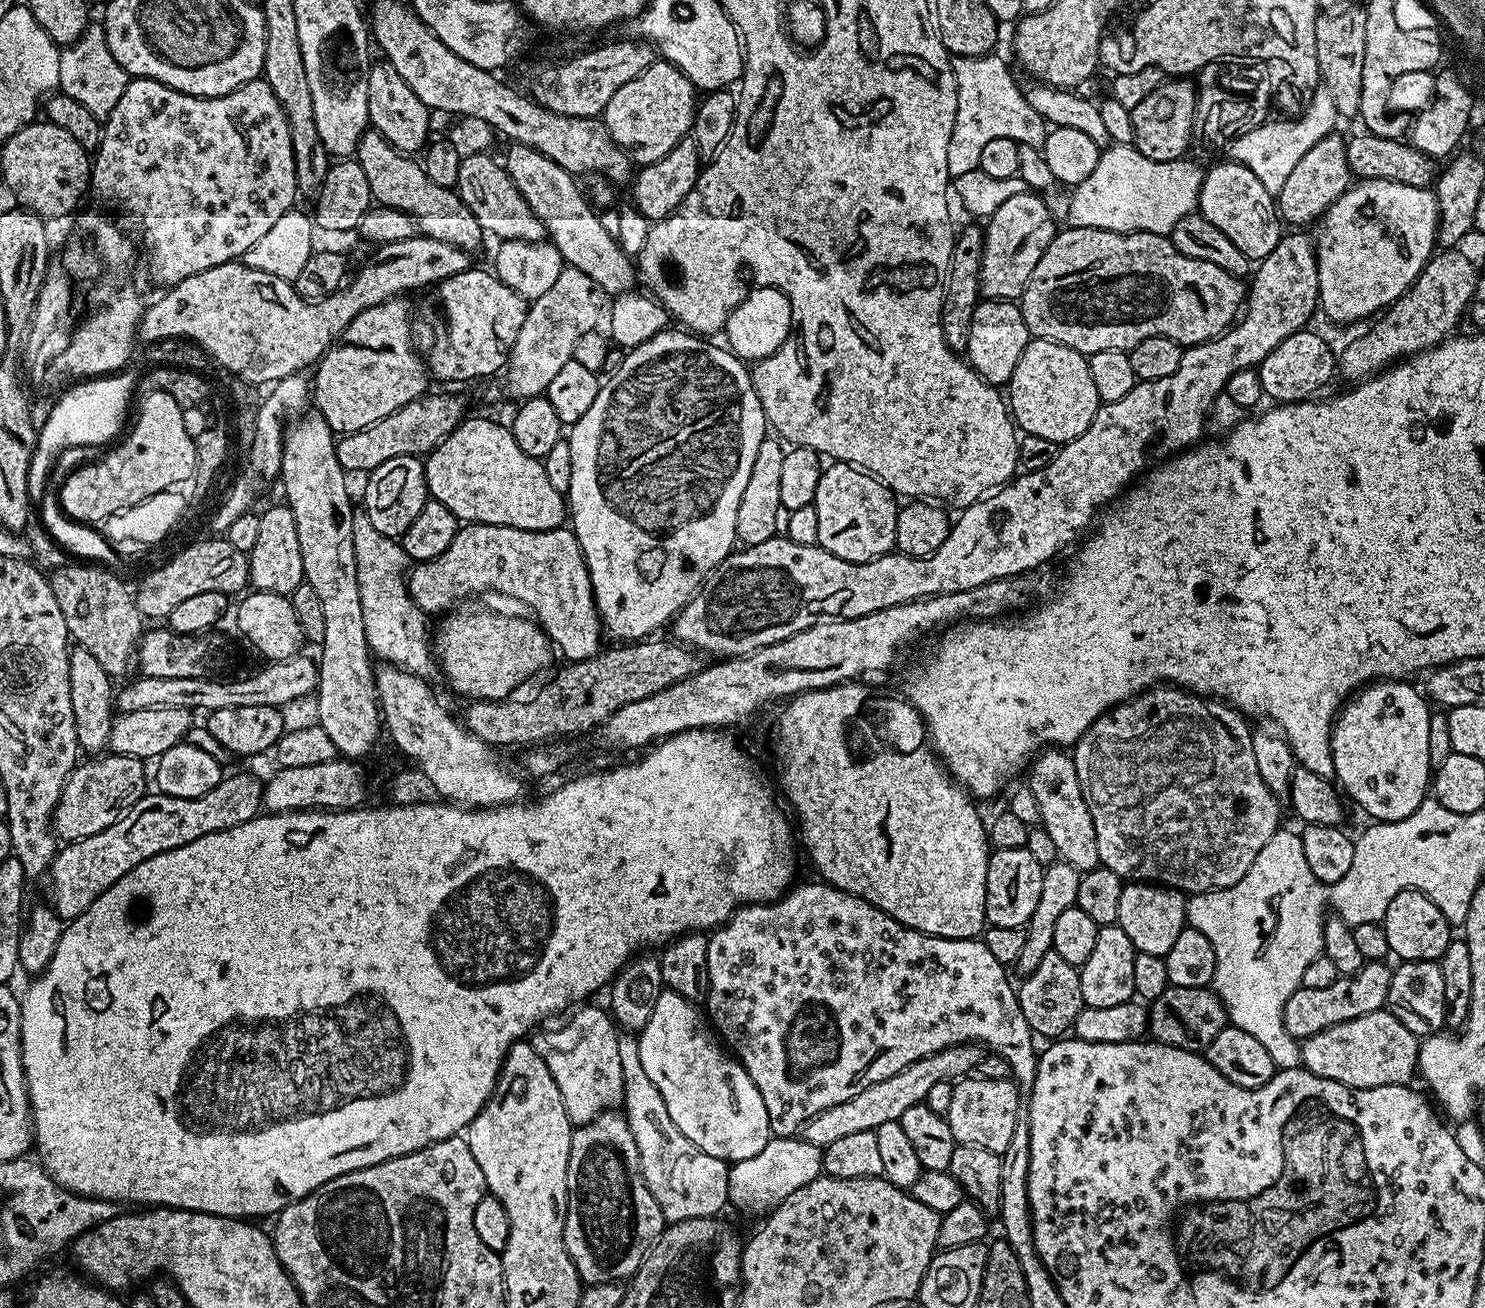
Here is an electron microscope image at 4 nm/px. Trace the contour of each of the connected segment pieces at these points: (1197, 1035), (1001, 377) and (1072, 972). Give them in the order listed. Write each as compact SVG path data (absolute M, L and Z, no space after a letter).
M1169 986L1162 990L1162 994L1158 994L1156 1000L1151 1001L1148 1008L1148 1032L1151 1039L1191 1052L1203 1053L1229 1024L1224 1003L1211 987Z
M984 298L974 310L974 326L970 326L966 359L986 383L1004 386L1014 374L1014 366L1018 366L1018 358L1022 358L1022 350L1026 350L1029 339L1028 327L1020 313L1019 303Z
M1051 951L1034 966L1034 970L1023 977L1018 984L1016 997L1022 1006L1022 1018L1032 1027L1037 1037L1060 1038L1064 1032L1075 1025L1078 1014L1085 1008L1082 998L1082 982L1080 981L1080 969L1070 962L1066 962L1060 954Z

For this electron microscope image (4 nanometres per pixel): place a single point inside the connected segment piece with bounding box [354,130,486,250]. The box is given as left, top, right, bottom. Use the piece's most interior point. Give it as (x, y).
(397, 180)

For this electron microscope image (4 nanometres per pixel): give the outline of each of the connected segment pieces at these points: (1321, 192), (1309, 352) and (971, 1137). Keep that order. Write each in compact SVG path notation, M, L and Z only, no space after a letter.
M1328 135L1320 142L1314 142L1306 154L1302 154L1302 162L1290 170L1290 178L1286 178L1286 186L1278 193L1278 211L1283 223L1288 226L1304 226L1319 221L1328 207L1335 202L1350 186L1350 173L1346 162L1346 140L1342 135Z
M1301 330L1282 338L1260 365L1260 381L1265 397L1272 402L1295 402L1301 398L1312 398L1319 388L1324 388L1338 372L1338 356L1332 348L1313 330Z
M979 1078L958 1079L953 1083L952 1089L954 1095L946 1119L950 1126L950 1134L954 1134L956 1143L983 1146L985 1150L1004 1152L1006 1146L1010 1146L1014 1126L1018 1126L1018 1118L1022 1115L1021 1089L1011 1079L982 1080Z

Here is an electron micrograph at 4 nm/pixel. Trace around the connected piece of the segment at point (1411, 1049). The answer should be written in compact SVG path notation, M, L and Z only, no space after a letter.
M1391 1010L1350 1018L1350 1022L1330 1026L1300 1044L1300 1062L1307 1071L1351 1088L1408 1084L1411 1076L1417 1075L1419 1055L1417 1036L1406 1030Z

